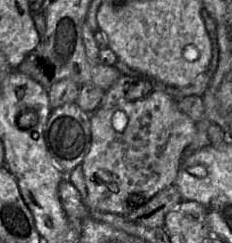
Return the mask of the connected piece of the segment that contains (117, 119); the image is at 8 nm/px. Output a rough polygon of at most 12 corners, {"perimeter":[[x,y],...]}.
{"perimeter":[[162,90],[99,107],[91,211],[127,215],[175,183],[196,122]]}

